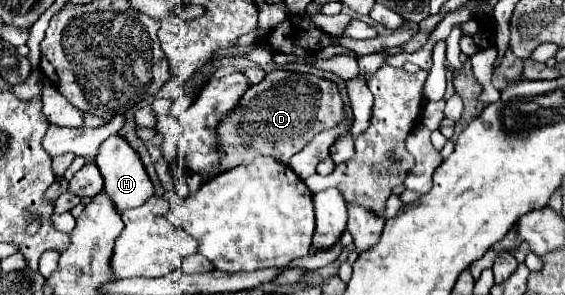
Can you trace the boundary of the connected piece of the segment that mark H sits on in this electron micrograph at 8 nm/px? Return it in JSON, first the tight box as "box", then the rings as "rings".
{"box":[96,134,154,214],"rings":[[[118,134],[106,138],[102,144],[100,144],[100,150],[98,150],[98,156],[96,156],[96,166],[104,178],[104,192],[106,196],[112,200],[114,208],[118,214],[130,210],[130,208],[138,208],[142,206],[152,194],[154,194],[154,188],[152,188],[152,182],[138,158],[138,154],[128,146],[126,140],[122,140]]]}

